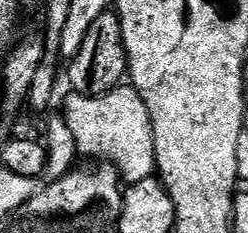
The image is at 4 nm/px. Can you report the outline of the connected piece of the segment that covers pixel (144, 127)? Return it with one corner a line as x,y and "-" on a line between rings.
120,85
107,92
106,96
71,94
68,97
61,115
67,120
80,153
99,152
98,157
118,168
120,179
129,186
154,175
155,147
151,119
144,100
132,85

